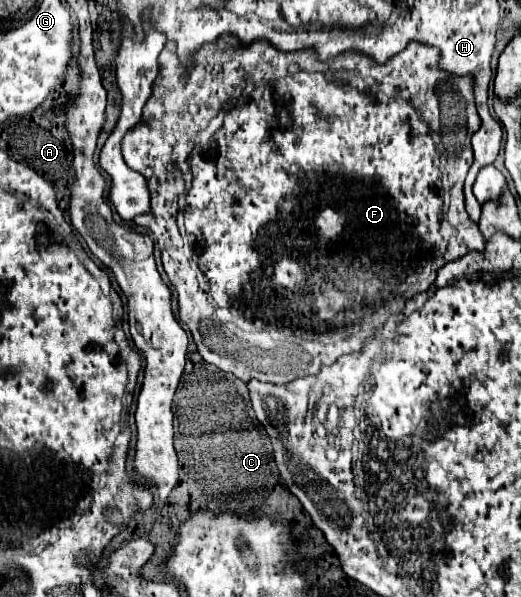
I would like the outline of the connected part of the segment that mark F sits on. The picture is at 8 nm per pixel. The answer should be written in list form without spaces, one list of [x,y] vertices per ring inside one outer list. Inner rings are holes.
[[[226,34],[226,36],[220,36],[218,42],[206,44],[196,52],[196,66],[192,70],[192,78],[190,74],[186,76],[184,66],[180,66],[176,58],[174,42],[166,42],[158,62],[160,62],[160,72],[152,86],[152,96],[144,106],[142,122],[124,136],[122,152],[124,152],[126,164],[146,176],[150,196],[152,196],[150,212],[136,216],[134,222],[138,226],[144,226],[148,232],[156,234],[156,240],[162,252],[164,270],[178,292],[180,320],[192,332],[194,342],[198,346],[198,354],[206,362],[218,366],[224,372],[234,374],[244,382],[248,382],[250,378],[256,378],[262,382],[282,384],[298,376],[310,376],[310,374],[316,374],[324,364],[334,364],[340,356],[358,350],[368,338],[374,336],[374,330],[380,328],[390,314],[398,314],[404,308],[404,302],[408,298],[430,288],[430,284],[436,278],[434,270],[448,262],[446,252],[442,250],[442,236],[440,236],[440,214],[444,210],[444,200],[452,200],[450,186],[456,184],[456,176],[464,174],[464,170],[450,170],[454,174],[448,174],[438,166],[440,158],[438,158],[438,150],[434,150],[434,142],[430,134],[432,132],[442,134],[442,142],[448,140],[448,146],[452,148],[452,152],[448,150],[448,154],[450,156],[454,154],[454,158],[450,158],[452,162],[456,160],[456,164],[462,164],[462,160],[466,158],[472,160],[472,156],[468,154],[468,150],[472,150],[470,136],[478,130],[480,118],[472,100],[470,76],[444,74],[442,70],[438,70],[438,50],[424,44],[416,44],[416,42],[404,48],[404,52],[396,54],[384,66],[376,66],[374,60],[356,52],[344,52],[328,62],[320,62],[310,50],[280,52],[272,48],[266,40],[256,40],[250,46],[242,46],[236,36]],[[220,116],[224,116],[222,124],[212,126],[212,118],[220,118]],[[324,208],[334,208],[338,214],[346,216],[344,230],[332,240],[322,240],[314,228],[314,218]],[[178,212],[184,214],[184,230],[186,230],[184,236],[180,236],[178,232],[178,224],[176,224]],[[194,246],[198,246],[198,270],[202,270],[202,288],[198,280],[192,280],[190,262],[194,262]],[[280,346],[284,348],[284,356],[258,356],[260,350],[272,350]]]

